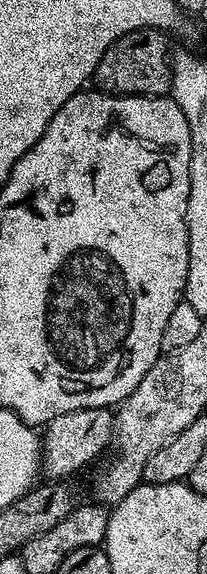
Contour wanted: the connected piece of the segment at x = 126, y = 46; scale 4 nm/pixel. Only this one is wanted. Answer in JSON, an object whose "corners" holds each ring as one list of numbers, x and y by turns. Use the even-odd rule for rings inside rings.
{"corners":[[143,27,134,33,126,33,102,53,94,83,110,95,158,95,167,96,172,89,172,64,174,50,168,44,169,36,154,27]]}

